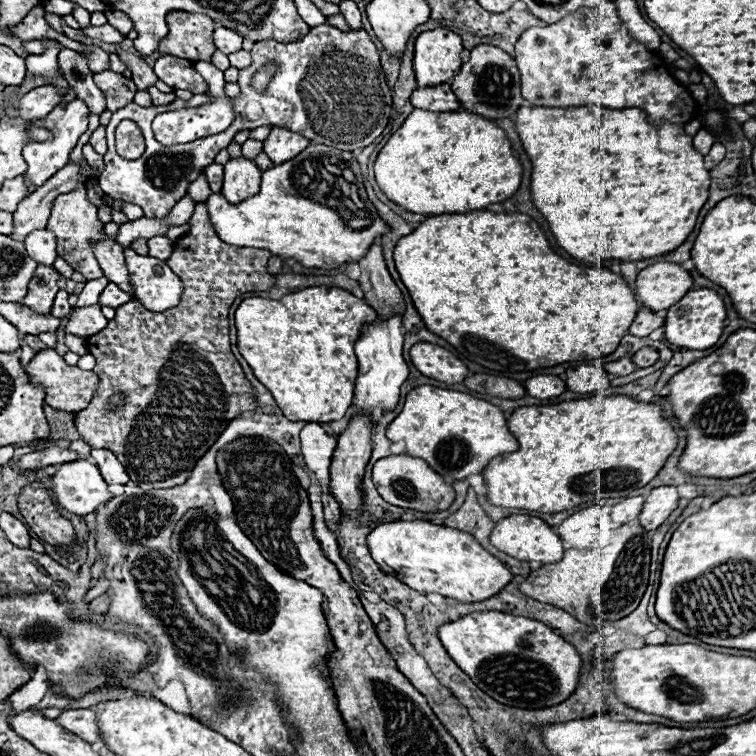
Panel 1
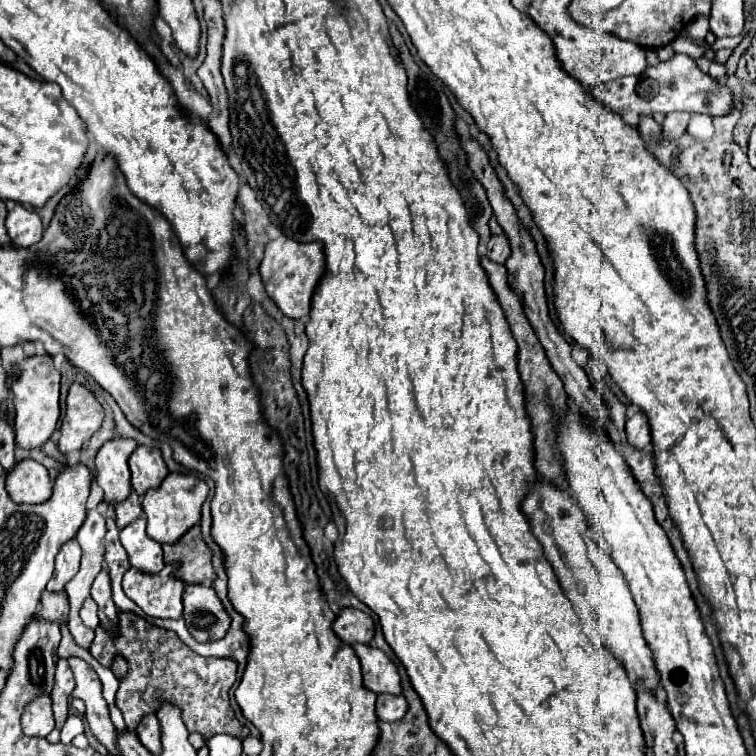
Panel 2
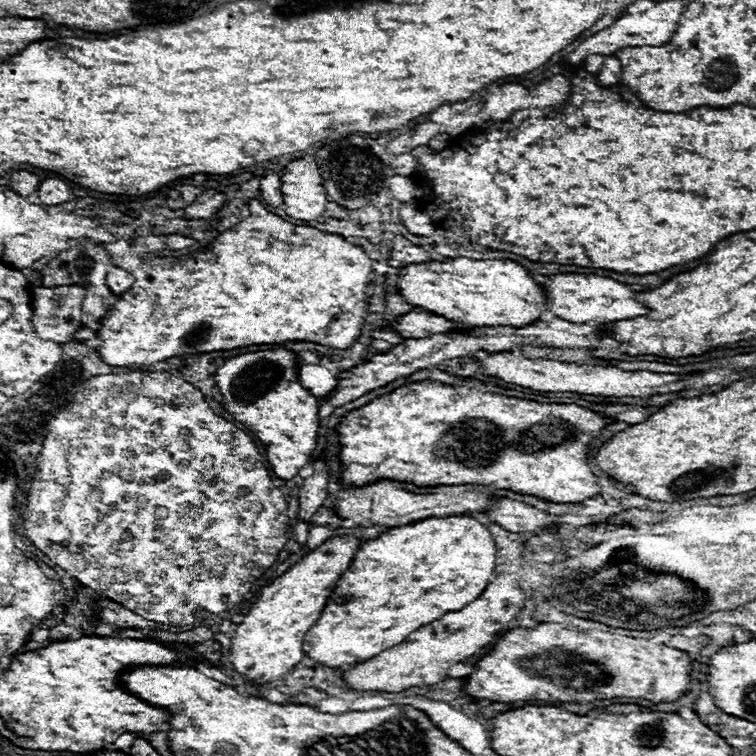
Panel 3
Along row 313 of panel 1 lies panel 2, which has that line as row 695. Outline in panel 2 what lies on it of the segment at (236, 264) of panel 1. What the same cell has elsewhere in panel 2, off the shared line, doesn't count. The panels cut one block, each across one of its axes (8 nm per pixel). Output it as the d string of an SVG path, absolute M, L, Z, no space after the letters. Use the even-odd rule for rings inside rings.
M120 612L120 636L110 638L100 626L96 628L96 638L90 646L90 654L104 666L112 664L116 654L122 654L128 660L128 676L120 682L116 692L116 704L124 714L126 726L136 730L140 718L148 712L156 710L158 700L172 702L182 708L182 720L188 732L200 732L206 740L216 734L230 734L238 740L248 736L248 728L240 724L230 706L230 688L236 680L234 660L210 660L190 652L182 640L178 640L176 632L158 628L146 622L142 616L132 612Z

